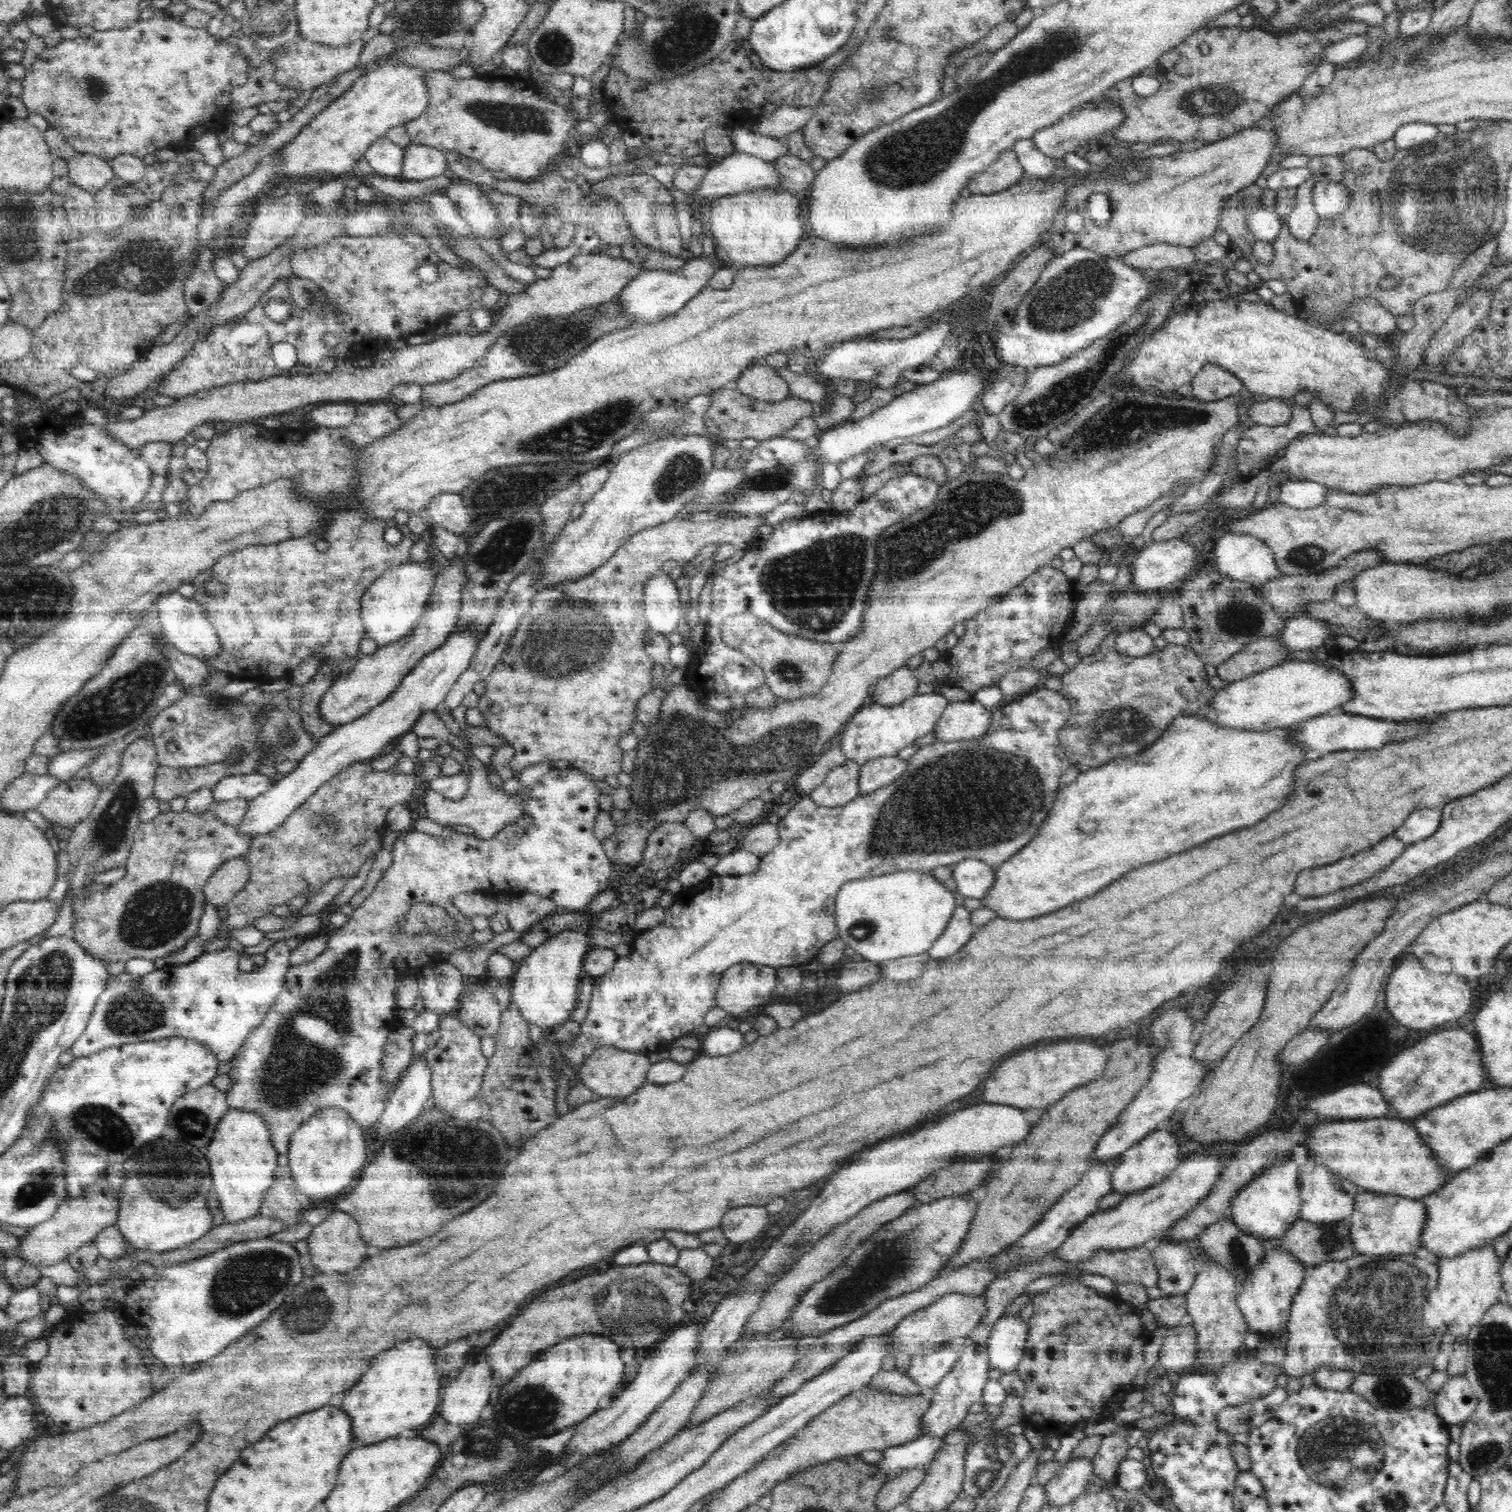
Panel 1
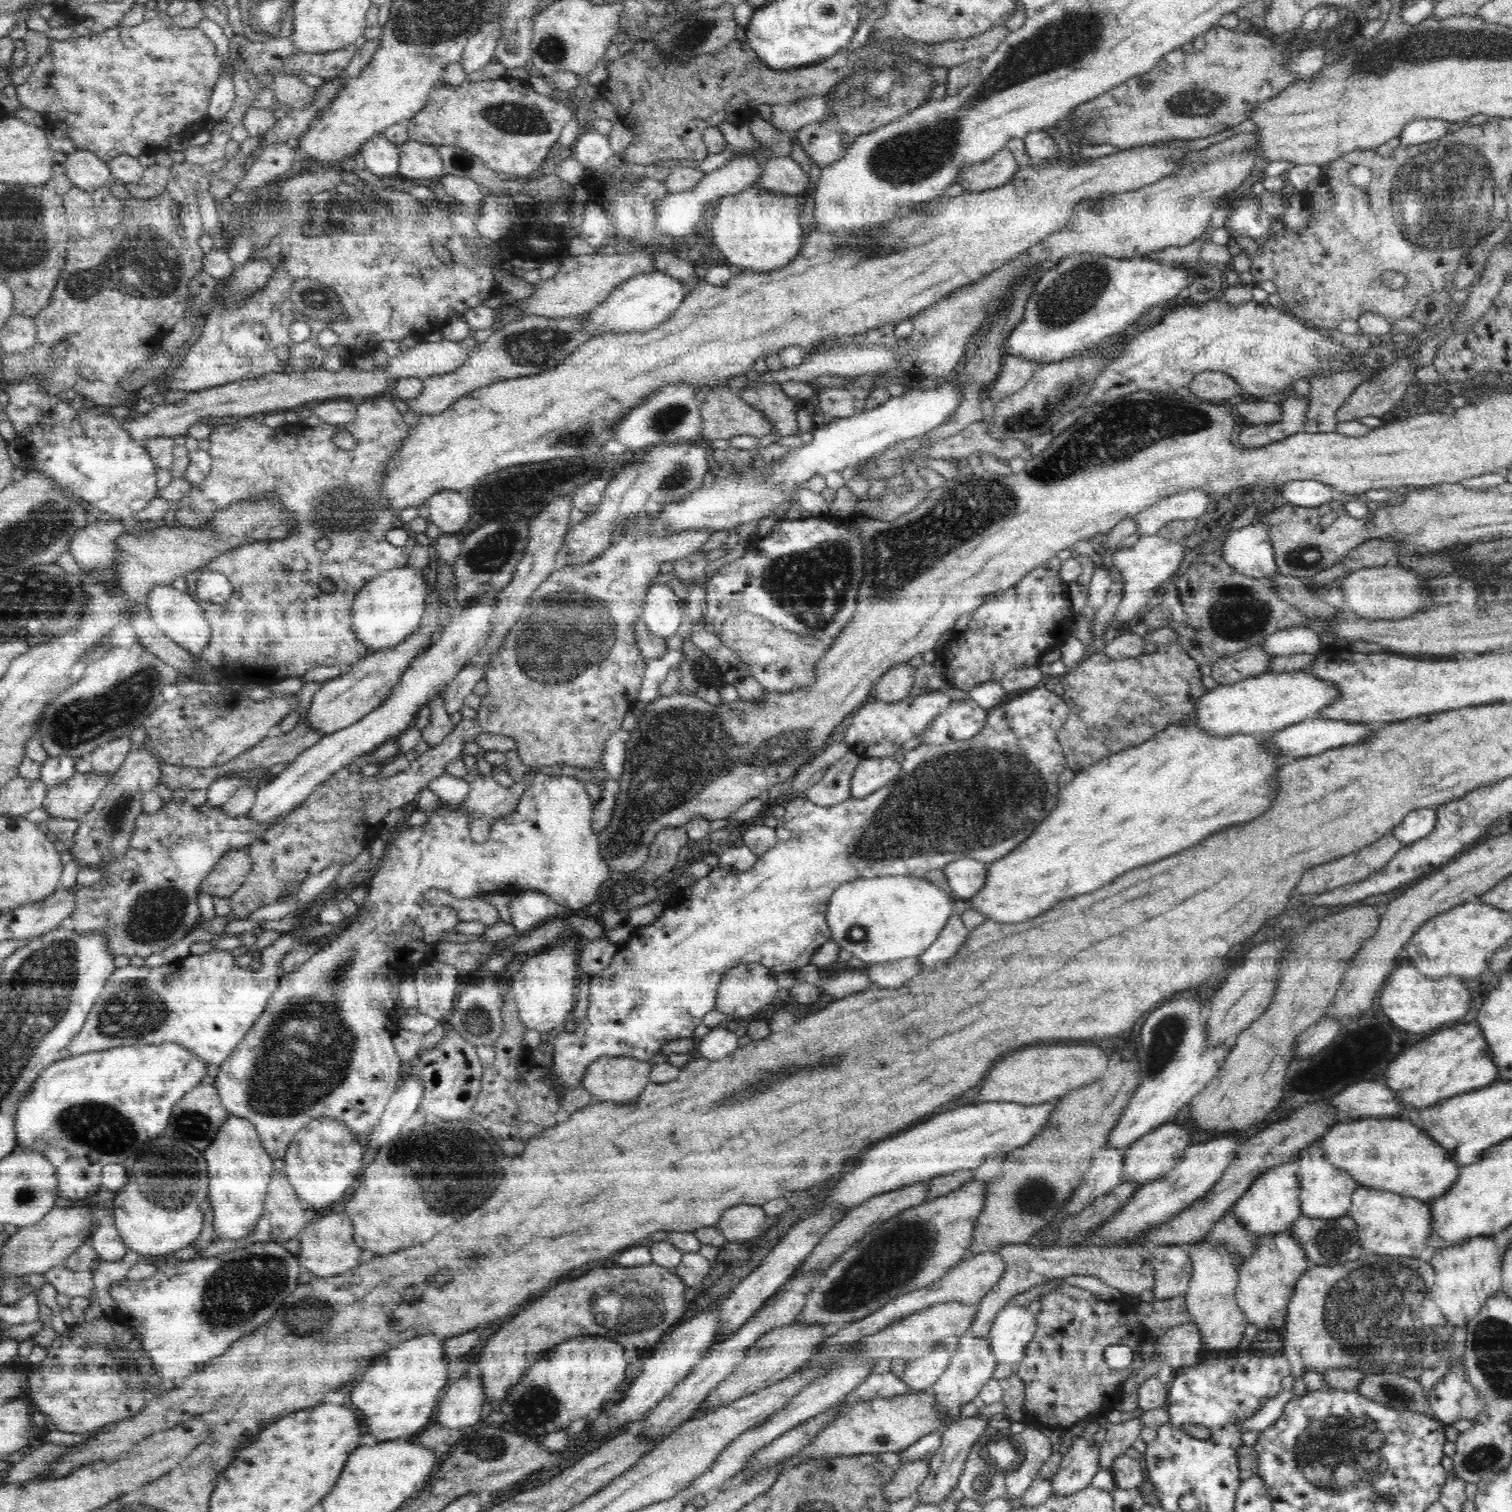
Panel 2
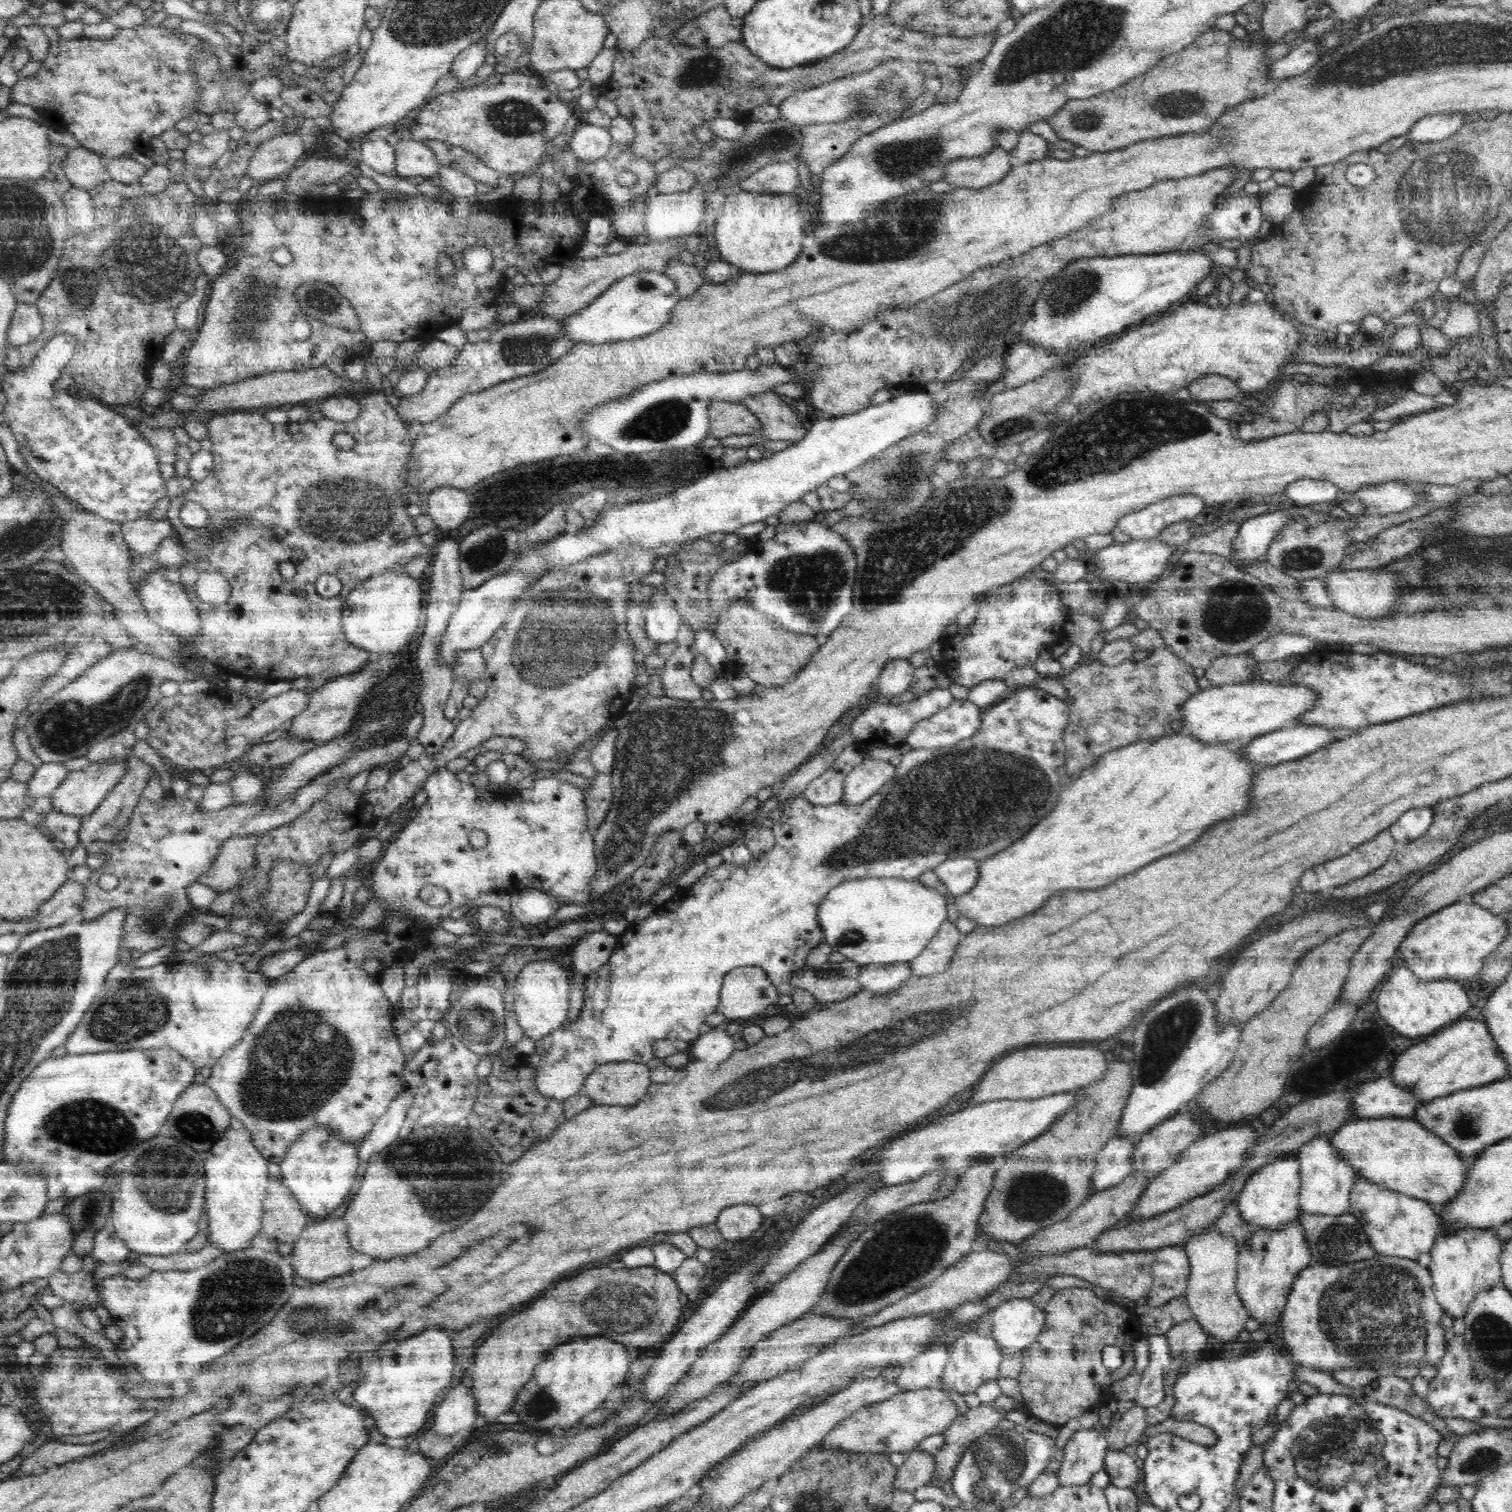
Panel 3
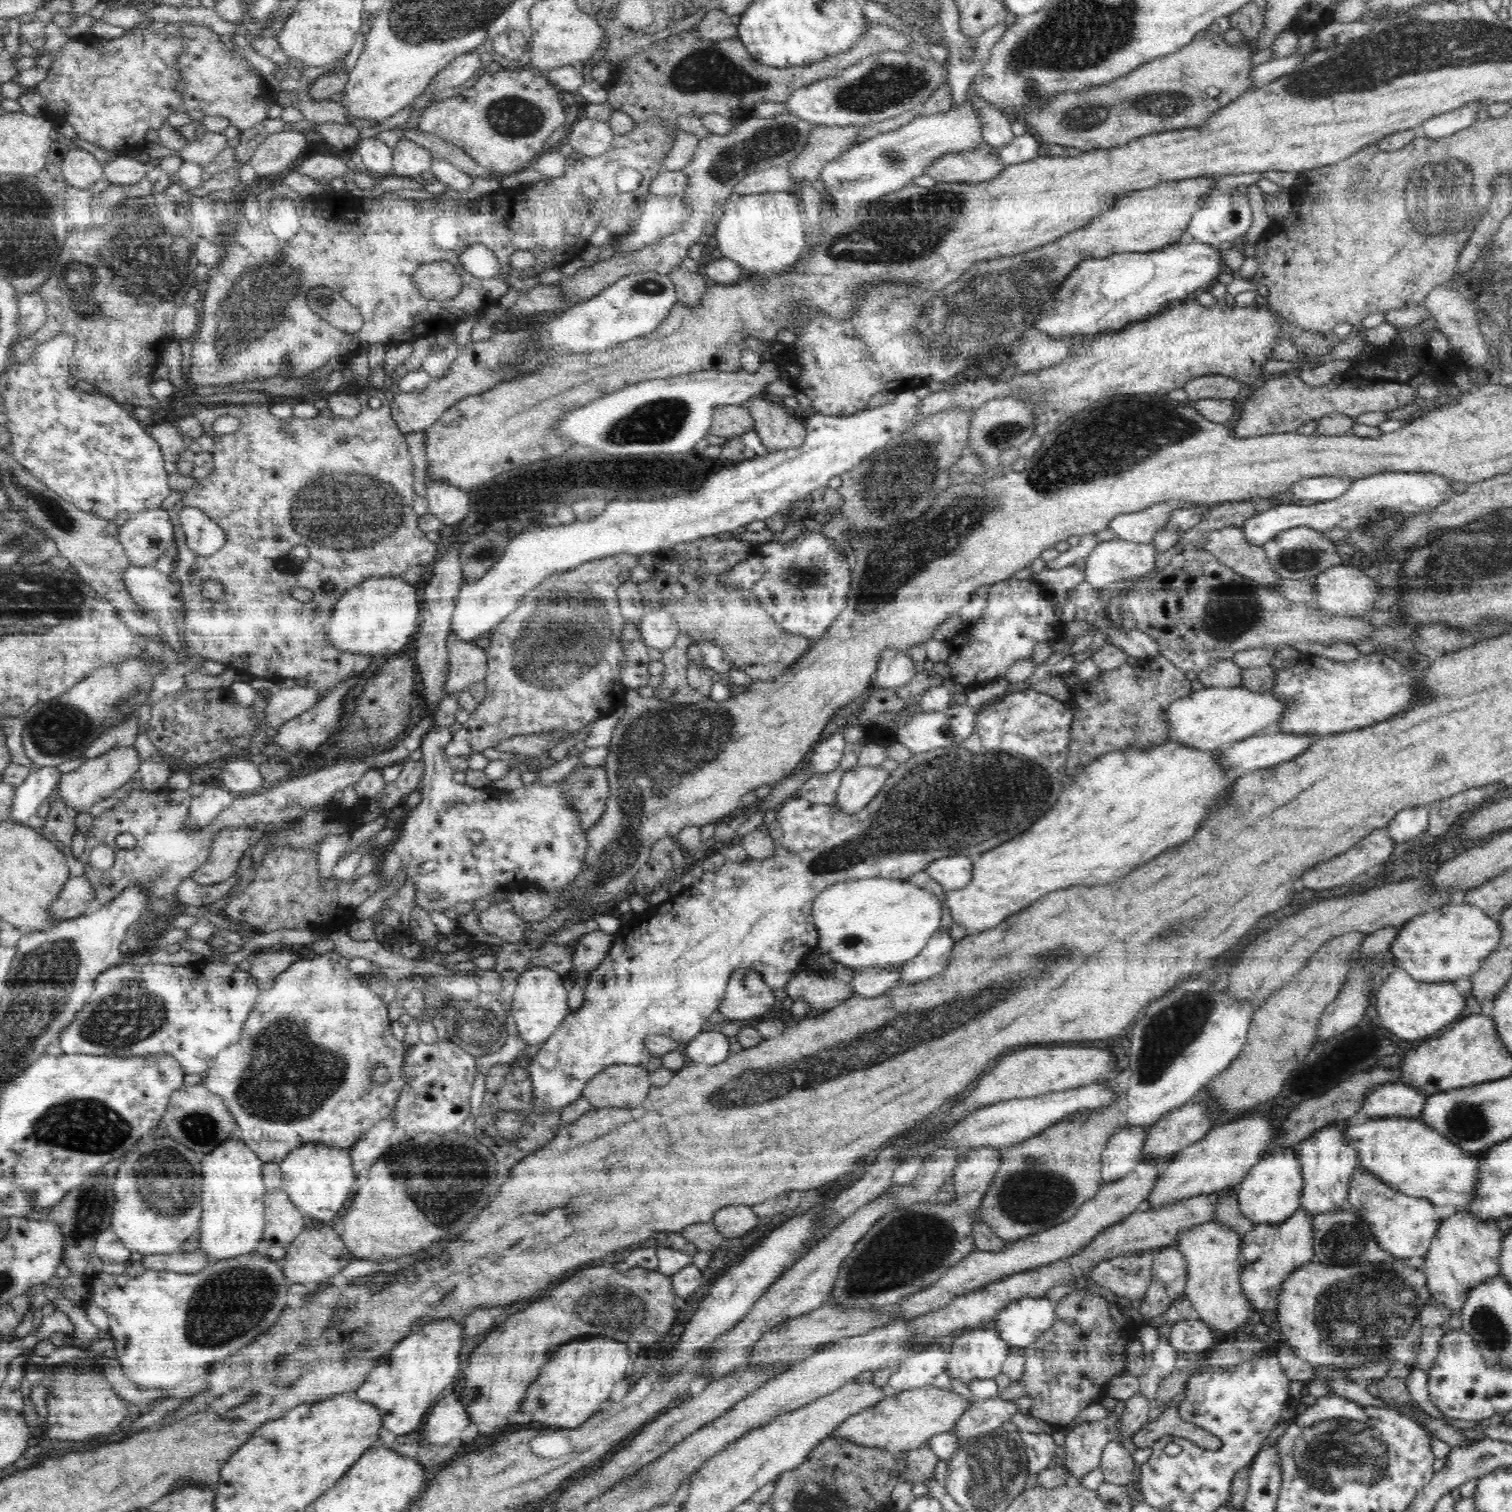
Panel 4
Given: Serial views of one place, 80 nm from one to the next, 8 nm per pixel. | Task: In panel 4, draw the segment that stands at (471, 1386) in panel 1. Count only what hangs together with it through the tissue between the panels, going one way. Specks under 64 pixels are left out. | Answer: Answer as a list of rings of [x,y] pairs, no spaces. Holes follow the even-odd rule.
[[[444,1394],[441,1398],[444,1400],[438,1400],[438,1404],[434,1406],[424,1424],[422,1438],[414,1448],[418,1448],[420,1443],[443,1446],[460,1440],[462,1431],[471,1423],[465,1406],[458,1402],[456,1394]]]

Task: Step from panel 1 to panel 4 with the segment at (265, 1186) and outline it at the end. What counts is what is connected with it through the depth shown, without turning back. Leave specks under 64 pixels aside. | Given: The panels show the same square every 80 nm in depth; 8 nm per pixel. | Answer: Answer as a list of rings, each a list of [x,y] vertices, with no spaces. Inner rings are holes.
[[[235,1135],[201,1157],[200,1249],[212,1262],[257,1250],[265,1230],[264,1198],[268,1192],[261,1171],[263,1161]]]

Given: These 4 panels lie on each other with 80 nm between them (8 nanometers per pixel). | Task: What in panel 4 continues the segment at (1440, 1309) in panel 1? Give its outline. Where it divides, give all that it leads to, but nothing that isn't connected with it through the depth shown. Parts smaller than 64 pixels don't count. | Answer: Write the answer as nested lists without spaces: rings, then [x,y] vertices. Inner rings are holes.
[[[1470,1211],[1441,1219],[1420,1270],[1426,1275],[1431,1296],[1448,1309],[1460,1310],[1477,1284],[1501,1274],[1499,1258],[1504,1234],[1496,1222],[1484,1221]]]

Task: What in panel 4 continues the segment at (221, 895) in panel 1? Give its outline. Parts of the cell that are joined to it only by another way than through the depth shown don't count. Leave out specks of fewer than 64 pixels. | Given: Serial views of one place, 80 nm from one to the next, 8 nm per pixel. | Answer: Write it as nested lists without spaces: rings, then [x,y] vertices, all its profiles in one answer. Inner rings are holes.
[[[234,827],[216,831],[211,840],[211,851],[200,867],[189,876],[202,886],[217,885],[236,872],[243,852],[265,836],[252,828]]]

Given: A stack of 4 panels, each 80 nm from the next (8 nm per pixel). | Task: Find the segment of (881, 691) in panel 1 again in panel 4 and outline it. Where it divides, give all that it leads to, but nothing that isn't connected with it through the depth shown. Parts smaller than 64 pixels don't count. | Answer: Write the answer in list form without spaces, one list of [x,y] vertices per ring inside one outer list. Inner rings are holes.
[[[884,649],[881,652],[878,666],[875,670],[874,684],[878,688],[903,687],[914,678],[916,662],[907,651],[900,649]]]

